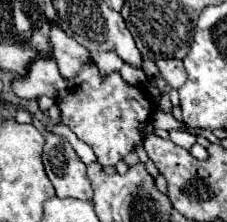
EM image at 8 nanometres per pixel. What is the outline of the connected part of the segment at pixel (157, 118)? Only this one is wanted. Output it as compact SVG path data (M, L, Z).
M157 108L154 112L150 117L150 122L155 129L163 129L166 131L184 130L197 136L194 129L187 127L183 122L177 121L171 113L162 112L160 108Z

